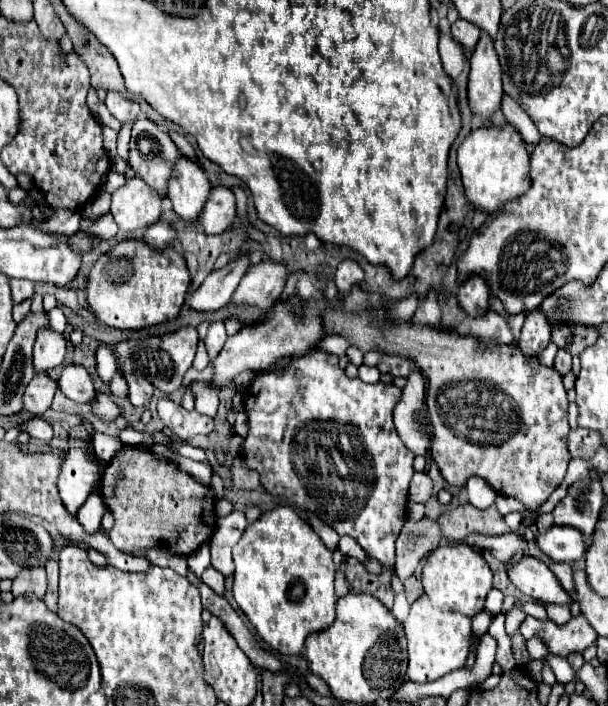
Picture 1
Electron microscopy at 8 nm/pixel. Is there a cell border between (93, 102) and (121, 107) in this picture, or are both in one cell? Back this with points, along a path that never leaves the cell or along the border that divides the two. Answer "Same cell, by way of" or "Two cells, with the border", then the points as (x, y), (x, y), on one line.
Two cells, with the border (104, 103), (104, 105), (109, 109), (109, 112), (111, 112), (111, 114), (115, 118), (117, 118), (117, 120), (119, 120), (121, 124), (123, 124)

